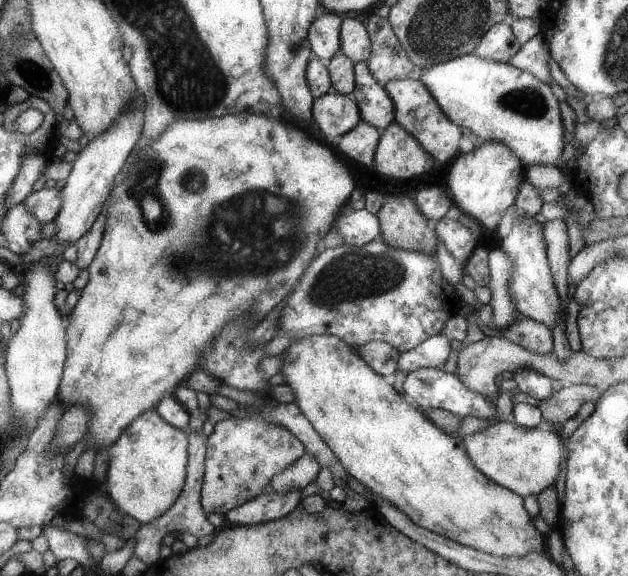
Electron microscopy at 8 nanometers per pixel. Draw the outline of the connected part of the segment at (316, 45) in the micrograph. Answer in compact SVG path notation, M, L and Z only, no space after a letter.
M326 11L319 18L316 17L314 26L311 27L311 32L308 35L308 46L314 56L328 62L334 58L334 54L338 50L342 50L340 44L340 18L339 14Z

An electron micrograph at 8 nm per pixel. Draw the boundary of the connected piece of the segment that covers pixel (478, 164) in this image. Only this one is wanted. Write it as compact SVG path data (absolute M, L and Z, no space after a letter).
M483 141L468 153L460 153L448 170L448 188L451 201L464 214L475 218L484 230L483 236L490 236L487 230L494 230L504 216L506 208L518 198L521 184L526 179L523 161L507 144L500 141Z

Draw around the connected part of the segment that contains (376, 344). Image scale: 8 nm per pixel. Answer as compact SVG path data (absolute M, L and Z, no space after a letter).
M370 341L362 346L355 347L359 355L377 373L382 376L392 376L398 370L398 361L400 353L388 343L382 341Z

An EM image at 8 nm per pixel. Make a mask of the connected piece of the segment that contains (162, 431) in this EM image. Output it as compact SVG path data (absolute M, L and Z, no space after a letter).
M156 410L143 412L135 418L131 426L109 446L110 460L108 461L107 477L104 480L104 490L113 504L124 514L132 516L141 525L147 525L154 519L159 519L168 512L182 495L186 486L187 468L190 460L189 436L175 425L168 424Z

